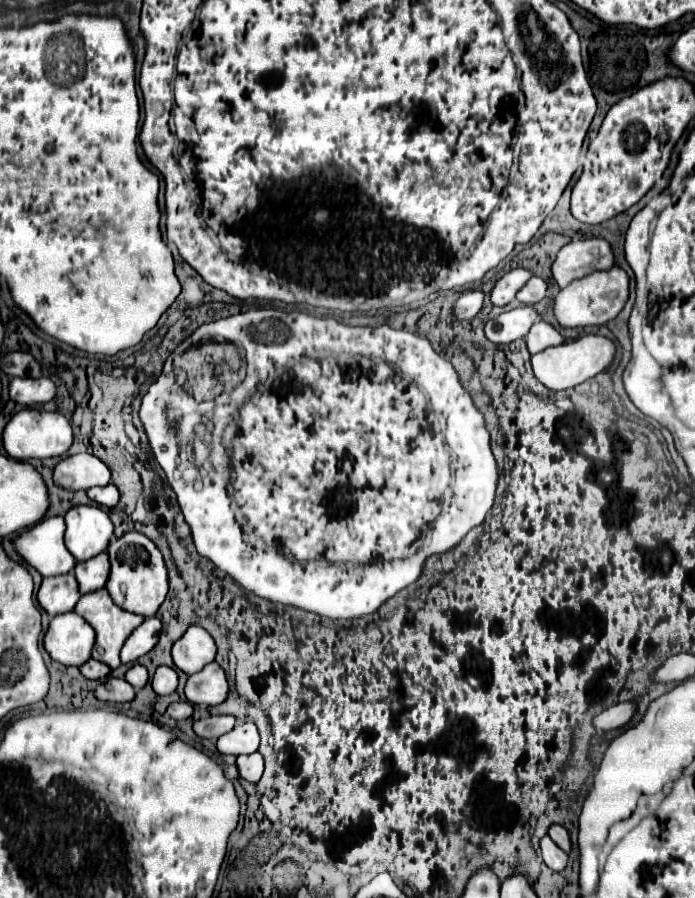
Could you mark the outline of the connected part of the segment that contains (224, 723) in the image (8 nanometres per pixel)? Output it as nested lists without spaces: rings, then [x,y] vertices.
[[[208,716],[208,718],[194,722],[194,732],[200,738],[208,738],[208,740],[216,742],[222,734],[226,734],[234,728],[234,722],[236,722],[234,716]]]

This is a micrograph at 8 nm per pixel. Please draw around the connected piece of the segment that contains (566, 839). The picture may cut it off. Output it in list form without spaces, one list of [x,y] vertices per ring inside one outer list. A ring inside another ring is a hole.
[[[560,824],[550,826],[548,836],[550,836],[550,838],[552,838],[552,840],[554,840],[566,854],[570,854],[570,850],[572,850],[572,842],[570,842],[570,834],[566,832],[564,826],[560,826]]]

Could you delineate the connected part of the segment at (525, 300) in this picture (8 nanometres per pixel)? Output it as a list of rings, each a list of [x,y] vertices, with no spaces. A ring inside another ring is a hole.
[[[534,276],[524,288],[522,288],[522,292],[518,292],[518,296],[516,296],[516,300],[518,302],[522,302],[522,304],[528,304],[528,306],[534,306],[536,302],[540,302],[544,296],[546,296],[546,282],[542,280],[542,278],[538,278],[538,276]]]

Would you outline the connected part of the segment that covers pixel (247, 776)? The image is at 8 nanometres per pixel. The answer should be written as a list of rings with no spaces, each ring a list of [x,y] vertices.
[[[258,752],[248,756],[238,756],[238,770],[240,770],[240,778],[248,782],[258,782],[264,770],[264,760]]]

